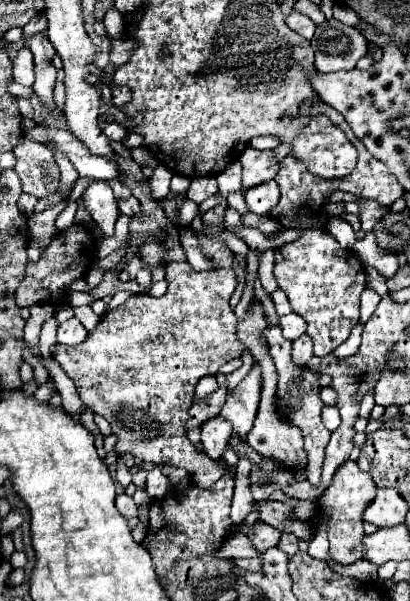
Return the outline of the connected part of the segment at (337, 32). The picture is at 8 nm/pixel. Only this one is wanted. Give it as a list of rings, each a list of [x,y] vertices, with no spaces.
[[[332,18],[316,26],[312,50],[316,52],[318,72],[350,70],[366,54],[368,40],[358,28]]]

